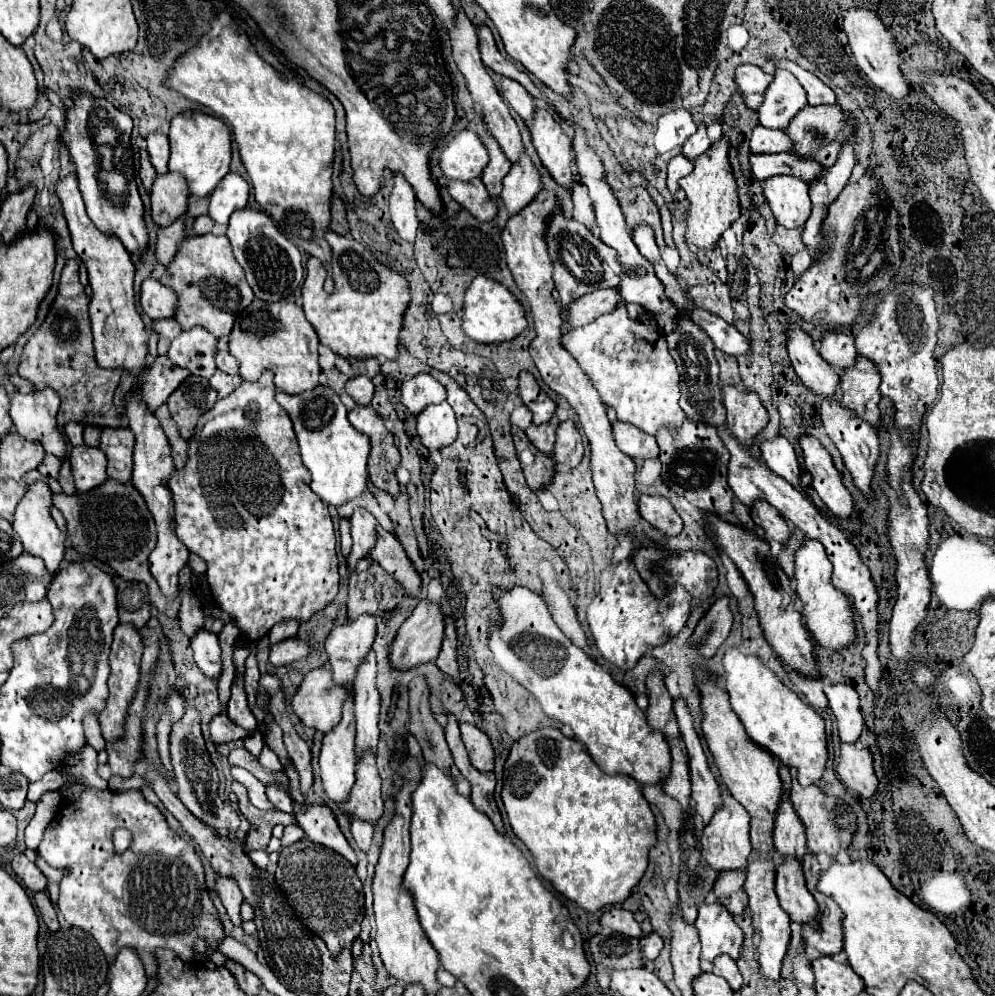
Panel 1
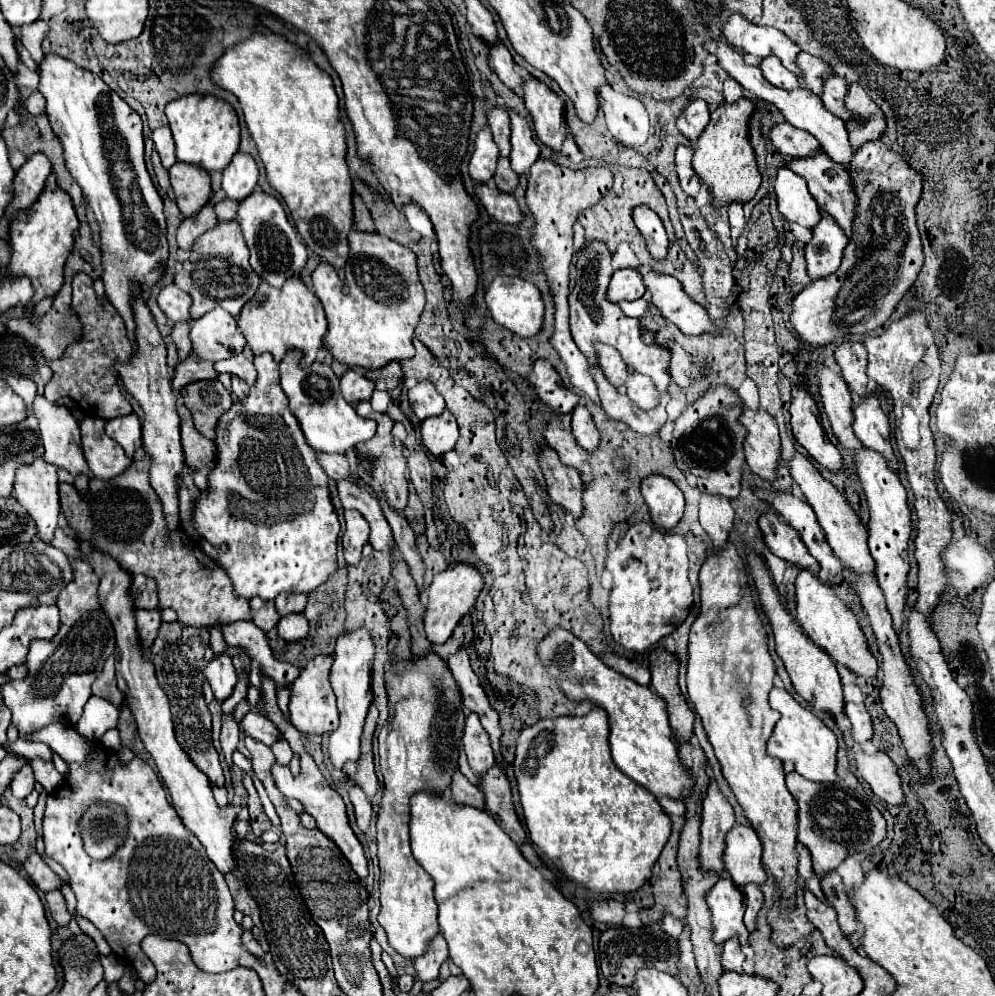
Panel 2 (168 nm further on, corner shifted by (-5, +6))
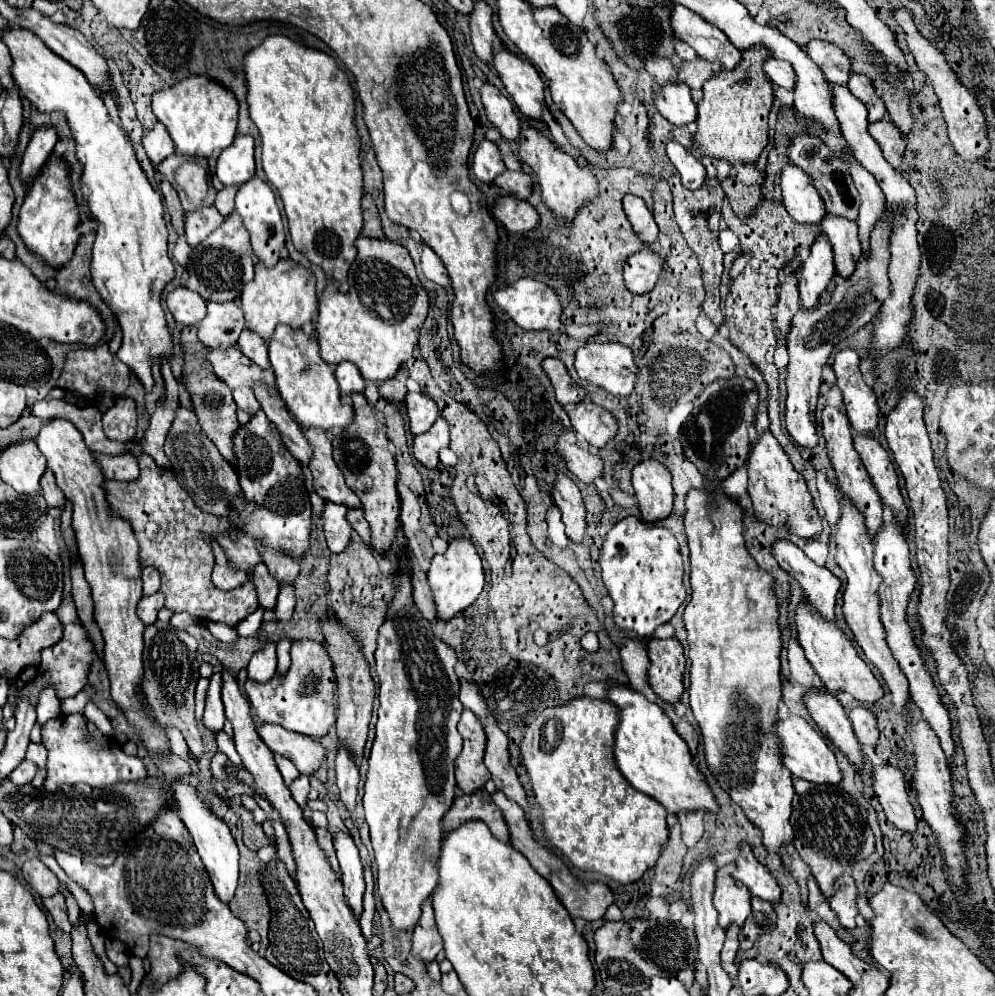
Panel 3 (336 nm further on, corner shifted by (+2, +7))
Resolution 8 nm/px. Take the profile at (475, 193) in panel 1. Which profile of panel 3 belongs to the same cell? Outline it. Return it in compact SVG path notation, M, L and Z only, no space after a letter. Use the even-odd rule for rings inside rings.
M503 196L495 204L495 218L509 230L509 232L527 232L539 226L539 212L523 200Z

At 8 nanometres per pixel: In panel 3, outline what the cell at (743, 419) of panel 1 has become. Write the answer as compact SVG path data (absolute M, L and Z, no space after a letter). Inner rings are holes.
M771 432L763 434L761 440L753 446L749 454L749 496L753 500L753 514L759 522L765 522L775 528L787 528L789 534L795 534L803 540L815 540L821 534L821 518L813 506L813 498L803 482L803 476L795 472L787 454L773 438Z

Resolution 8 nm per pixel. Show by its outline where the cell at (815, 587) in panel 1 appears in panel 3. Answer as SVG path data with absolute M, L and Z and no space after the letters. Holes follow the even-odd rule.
M807 602L799 604L795 614L795 624L799 632L799 644L805 650L805 658L811 662L819 678L823 680L825 688L831 692L847 692L855 700L859 700L865 706L873 706L877 700L883 698L883 688L879 680L875 678L869 664L857 656L857 650L847 640L847 636L833 624L823 620L823 616L811 614L811 606Z

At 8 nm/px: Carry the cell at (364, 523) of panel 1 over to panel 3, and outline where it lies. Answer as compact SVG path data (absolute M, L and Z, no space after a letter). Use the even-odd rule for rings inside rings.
M325 502L323 508L323 532L325 532L325 540L331 552L343 552L345 546L351 540L351 526L345 520L345 510L347 506L343 504L333 504L333 502Z

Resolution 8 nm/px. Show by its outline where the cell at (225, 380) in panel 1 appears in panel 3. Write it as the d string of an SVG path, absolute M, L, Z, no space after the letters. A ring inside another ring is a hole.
M237 388L237 390L233 390L233 398L235 398L237 406L243 412L247 412L249 416L253 416L253 414L257 414L261 410L261 406L259 406L259 402L257 402L257 398L255 398L251 388Z

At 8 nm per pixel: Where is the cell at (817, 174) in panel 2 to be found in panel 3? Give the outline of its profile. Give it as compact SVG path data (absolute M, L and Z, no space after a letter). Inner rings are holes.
M825 216L821 226L833 246L835 272L839 276L851 276L855 270L855 262L861 258L857 224L841 216Z

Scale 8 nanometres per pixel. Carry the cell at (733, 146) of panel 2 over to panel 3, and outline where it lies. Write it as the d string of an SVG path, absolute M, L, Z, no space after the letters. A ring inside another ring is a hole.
M753 46L753 50L743 50L743 60L735 70L721 70L719 74L713 74L703 84L703 98L699 100L699 118L697 118L697 132L695 138L699 140L699 150L705 156L713 158L727 158L731 164L751 164L759 158L761 150L767 146L767 116L773 106L773 84L763 72L763 62L769 58L767 50L761 46Z

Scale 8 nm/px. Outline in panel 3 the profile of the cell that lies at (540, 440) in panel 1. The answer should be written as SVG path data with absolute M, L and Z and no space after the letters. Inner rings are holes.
M565 430L557 442L559 454L565 460L567 468L583 482L593 484L595 478L603 476L603 460L597 454L589 452L589 444L577 438L575 432Z

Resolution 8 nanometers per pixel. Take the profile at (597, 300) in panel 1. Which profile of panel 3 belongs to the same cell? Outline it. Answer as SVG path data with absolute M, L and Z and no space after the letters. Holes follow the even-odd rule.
M649 246L629 256L625 266L625 286L633 294L651 292L663 270L663 260Z

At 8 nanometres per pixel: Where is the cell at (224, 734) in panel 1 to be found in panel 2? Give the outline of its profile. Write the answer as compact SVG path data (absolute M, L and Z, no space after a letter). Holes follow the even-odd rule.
M250 711L242 721L240 727L244 731L244 735L250 735L266 745L272 745L278 739L278 731L274 727L274 723L270 723L266 717L258 715L256 711Z

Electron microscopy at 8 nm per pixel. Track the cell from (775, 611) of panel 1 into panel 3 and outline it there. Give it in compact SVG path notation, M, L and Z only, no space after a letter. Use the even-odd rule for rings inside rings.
M807 690L805 704L825 738L833 746L837 746L857 770L863 770L865 758L861 754L861 746L855 740L851 722L845 716L845 710L837 702L835 694L829 690Z

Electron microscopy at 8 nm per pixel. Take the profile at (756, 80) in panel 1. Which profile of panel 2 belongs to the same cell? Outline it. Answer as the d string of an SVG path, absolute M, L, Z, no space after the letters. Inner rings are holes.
M766 57L760 63L762 75L768 79L770 85L780 87L780 89L796 89L798 87L798 77L794 73L790 73L778 59L774 57Z

